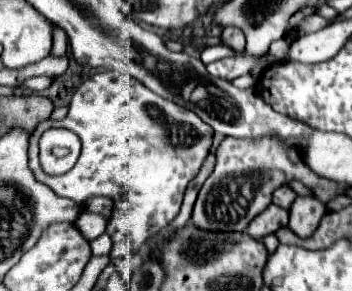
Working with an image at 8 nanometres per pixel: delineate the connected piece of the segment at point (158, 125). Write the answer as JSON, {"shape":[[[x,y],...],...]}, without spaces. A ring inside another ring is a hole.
{"shape":[[[102,71],[92,75],[88,81],[84,81],[76,89],[68,105],[68,115],[62,121],[48,119],[36,127],[36,131],[30,135],[28,165],[34,171],[34,177],[40,183],[46,183],[60,197],[72,199],[76,203],[84,203],[90,197],[104,195],[114,201],[114,209],[112,209],[112,217],[108,221],[106,233],[112,239],[110,257],[116,259],[116,257],[126,257],[140,251],[140,247],[152,235],[160,233],[164,227],[168,227],[174,221],[174,217],[180,211],[186,185],[196,177],[206,155],[210,153],[212,137],[214,137],[214,131],[210,131],[210,125],[206,125],[190,109],[178,107],[176,103],[162,99],[160,95],[152,93],[148,87],[144,87],[140,81],[136,81],[130,75],[124,75],[118,71]],[[50,127],[68,129],[76,133],[82,141],[80,159],[68,173],[60,177],[46,175],[38,163],[38,139]]]}

